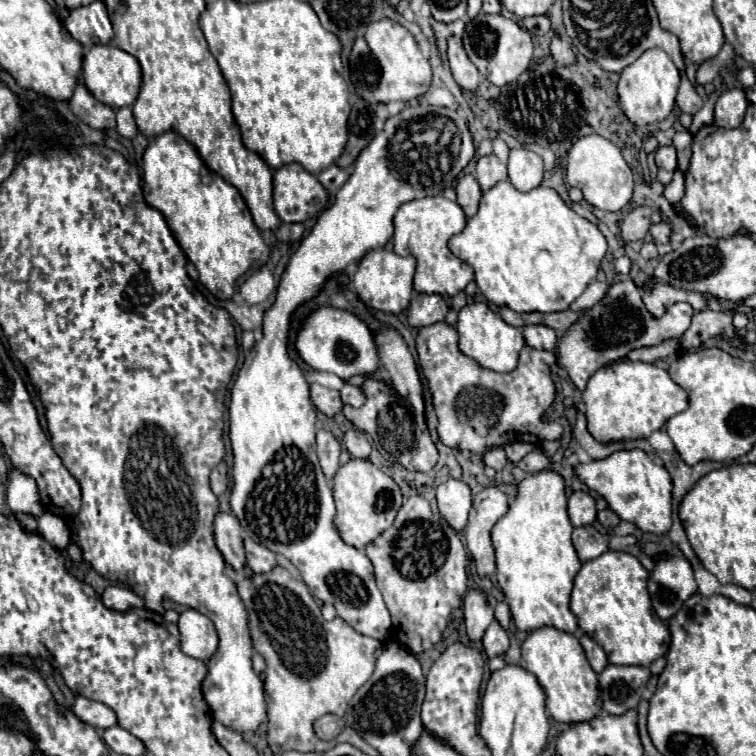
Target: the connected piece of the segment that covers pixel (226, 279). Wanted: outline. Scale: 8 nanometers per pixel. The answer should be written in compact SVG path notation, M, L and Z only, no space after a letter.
M164 132L148 144L142 156L142 180L144 180L144 202L162 212L178 246L184 250L186 258L196 266L200 282L216 298L220 300L232 298L240 280L256 266L266 264L270 248L264 244L244 198L232 184L224 182L216 172L208 170L196 148L190 142L186 142L180 134Z

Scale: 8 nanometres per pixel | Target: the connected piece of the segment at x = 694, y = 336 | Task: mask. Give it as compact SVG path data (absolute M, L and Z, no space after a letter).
M700 310L692 316L692 324L684 336L680 336L680 348L696 350L710 338L722 338L730 342L732 346L746 350L746 340L738 336L738 330L732 324L732 316L724 312L712 312L712 310Z

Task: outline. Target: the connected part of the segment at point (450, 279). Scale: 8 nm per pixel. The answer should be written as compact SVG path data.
M426 196L422 200L410 200L400 206L394 216L394 252L398 256L412 254L416 258L416 274L414 274L414 290L424 294L442 294L454 296L466 288L470 280L474 280L474 270L456 258L448 250L448 240L462 232L466 226L466 216L462 208L446 200L444 196Z

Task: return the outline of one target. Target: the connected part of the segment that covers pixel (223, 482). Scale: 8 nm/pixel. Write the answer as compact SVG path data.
M222 462L222 464L218 464L214 470L212 470L212 474L210 474L210 488L212 488L212 492L218 496L218 494L222 494L224 490L226 490L226 486L228 486L228 470L226 470L226 464Z

